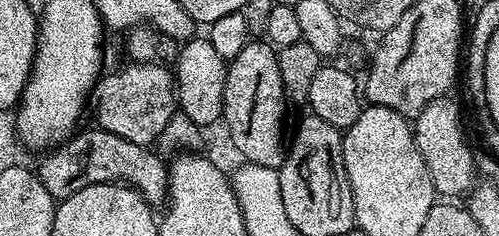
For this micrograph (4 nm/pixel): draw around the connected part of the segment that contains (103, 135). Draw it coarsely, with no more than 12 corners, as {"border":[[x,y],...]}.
{"border":[[82,128],[43,153],[55,200],[120,182],[151,204],[168,166],[150,146]]}

